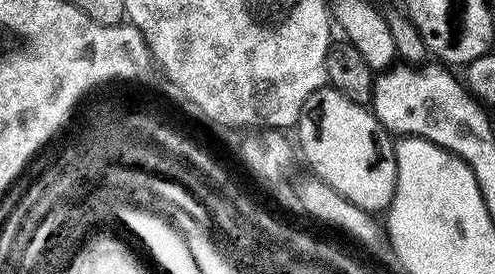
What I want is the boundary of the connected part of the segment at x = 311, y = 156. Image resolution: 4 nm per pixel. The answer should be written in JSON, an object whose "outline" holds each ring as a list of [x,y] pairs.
{"outline":[[[325,85],[305,101],[299,114],[298,131],[298,150],[302,158],[303,155],[307,158],[310,170],[317,178],[337,189],[341,197],[363,211],[386,212],[391,206],[397,177],[395,143],[366,106]]]}

